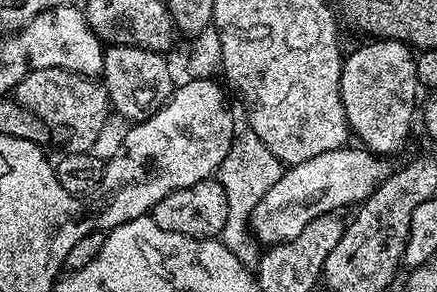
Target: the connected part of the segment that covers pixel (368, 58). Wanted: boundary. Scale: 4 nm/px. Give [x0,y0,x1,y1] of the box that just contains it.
[340,39,420,155]

